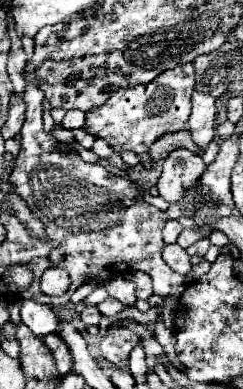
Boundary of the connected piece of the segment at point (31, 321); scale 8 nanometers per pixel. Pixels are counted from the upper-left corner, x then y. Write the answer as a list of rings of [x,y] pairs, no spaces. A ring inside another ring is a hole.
[[[23,301],[21,303],[21,321],[39,337],[49,333],[57,333],[57,325],[61,323],[61,315],[43,303],[37,301]]]

